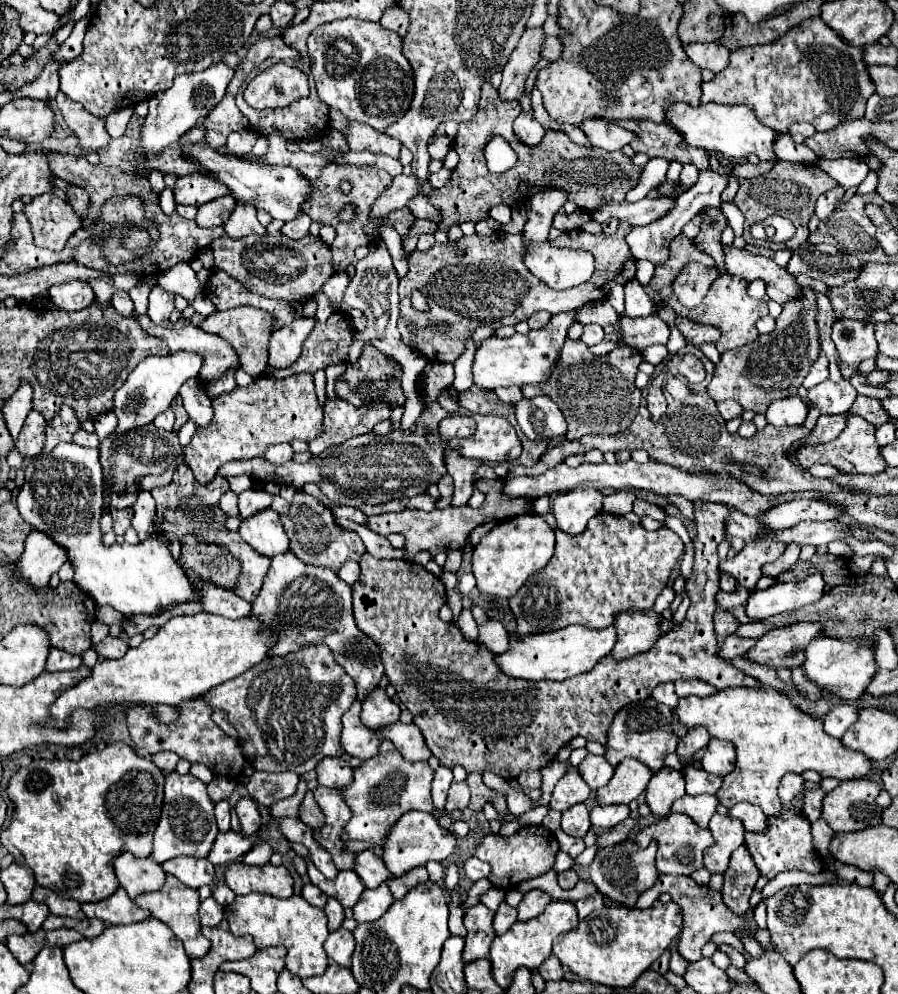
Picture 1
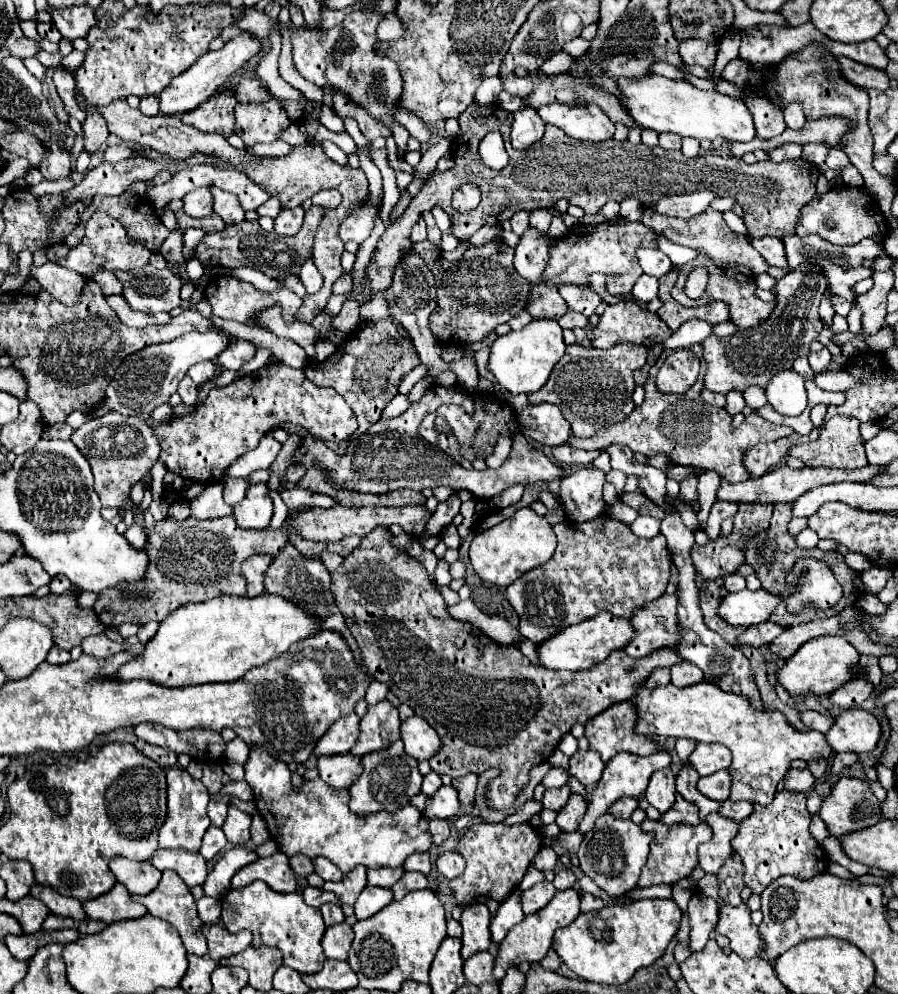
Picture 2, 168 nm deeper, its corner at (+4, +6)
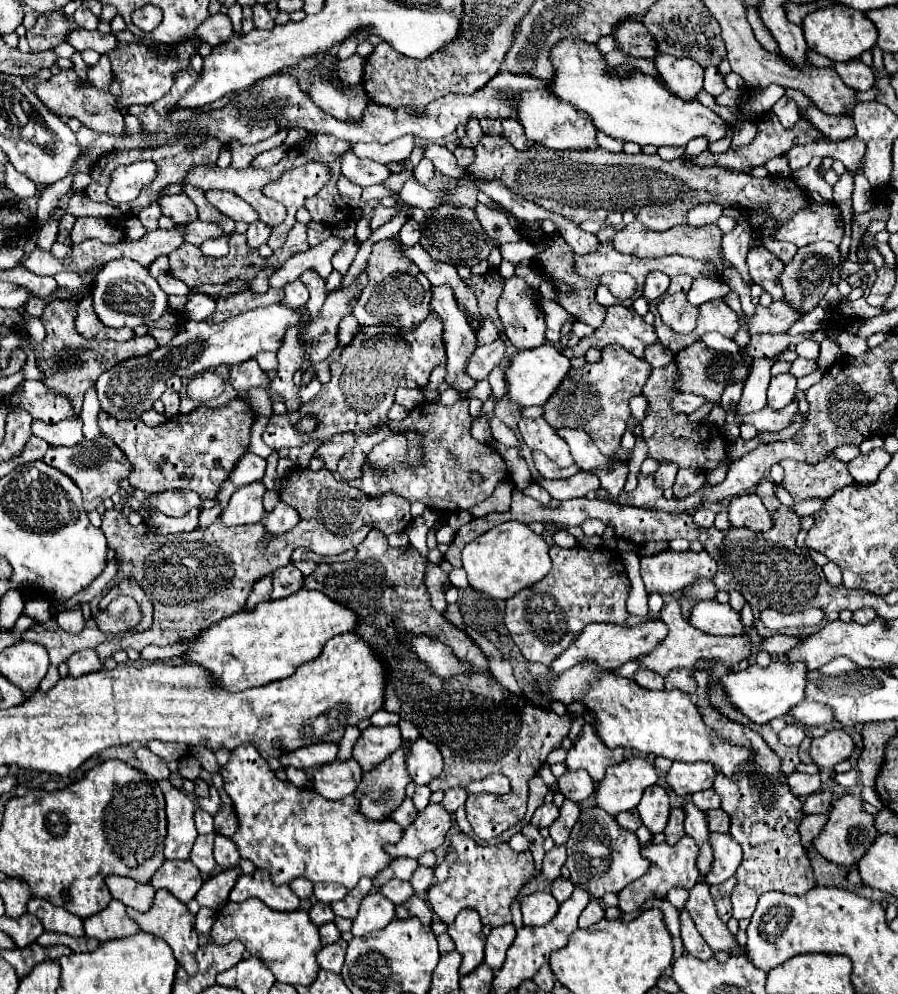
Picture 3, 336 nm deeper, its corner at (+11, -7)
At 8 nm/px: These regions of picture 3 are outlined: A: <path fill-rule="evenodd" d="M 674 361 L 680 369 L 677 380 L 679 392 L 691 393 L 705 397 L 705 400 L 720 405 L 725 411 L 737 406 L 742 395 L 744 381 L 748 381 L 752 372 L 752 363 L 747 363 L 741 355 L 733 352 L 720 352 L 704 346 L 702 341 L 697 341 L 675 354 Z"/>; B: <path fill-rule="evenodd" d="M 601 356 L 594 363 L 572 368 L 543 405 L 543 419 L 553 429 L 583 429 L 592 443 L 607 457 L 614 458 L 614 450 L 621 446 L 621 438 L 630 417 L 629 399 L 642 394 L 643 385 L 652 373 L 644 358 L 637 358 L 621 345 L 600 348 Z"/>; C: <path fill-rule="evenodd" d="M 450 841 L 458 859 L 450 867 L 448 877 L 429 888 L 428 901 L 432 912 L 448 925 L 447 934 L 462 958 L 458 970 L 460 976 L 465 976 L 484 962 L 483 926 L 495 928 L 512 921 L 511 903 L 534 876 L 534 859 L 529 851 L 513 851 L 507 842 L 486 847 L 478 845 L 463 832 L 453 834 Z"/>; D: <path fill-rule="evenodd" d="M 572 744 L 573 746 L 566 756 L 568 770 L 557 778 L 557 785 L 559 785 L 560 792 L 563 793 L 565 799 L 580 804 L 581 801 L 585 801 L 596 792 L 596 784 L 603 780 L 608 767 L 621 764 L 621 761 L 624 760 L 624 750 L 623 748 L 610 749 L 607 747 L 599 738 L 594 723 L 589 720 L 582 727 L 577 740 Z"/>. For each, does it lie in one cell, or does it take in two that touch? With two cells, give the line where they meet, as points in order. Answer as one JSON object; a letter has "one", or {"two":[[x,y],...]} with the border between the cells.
{"A":{"two":[[743,383],[732,382],[729,384],[722,391],[719,404]]},"B":"one","C":{"two":[[483,925],[478,914],[472,908],[463,908],[448,926]]},"D":{"two":[[568,770],[583,768],[596,783]]}}

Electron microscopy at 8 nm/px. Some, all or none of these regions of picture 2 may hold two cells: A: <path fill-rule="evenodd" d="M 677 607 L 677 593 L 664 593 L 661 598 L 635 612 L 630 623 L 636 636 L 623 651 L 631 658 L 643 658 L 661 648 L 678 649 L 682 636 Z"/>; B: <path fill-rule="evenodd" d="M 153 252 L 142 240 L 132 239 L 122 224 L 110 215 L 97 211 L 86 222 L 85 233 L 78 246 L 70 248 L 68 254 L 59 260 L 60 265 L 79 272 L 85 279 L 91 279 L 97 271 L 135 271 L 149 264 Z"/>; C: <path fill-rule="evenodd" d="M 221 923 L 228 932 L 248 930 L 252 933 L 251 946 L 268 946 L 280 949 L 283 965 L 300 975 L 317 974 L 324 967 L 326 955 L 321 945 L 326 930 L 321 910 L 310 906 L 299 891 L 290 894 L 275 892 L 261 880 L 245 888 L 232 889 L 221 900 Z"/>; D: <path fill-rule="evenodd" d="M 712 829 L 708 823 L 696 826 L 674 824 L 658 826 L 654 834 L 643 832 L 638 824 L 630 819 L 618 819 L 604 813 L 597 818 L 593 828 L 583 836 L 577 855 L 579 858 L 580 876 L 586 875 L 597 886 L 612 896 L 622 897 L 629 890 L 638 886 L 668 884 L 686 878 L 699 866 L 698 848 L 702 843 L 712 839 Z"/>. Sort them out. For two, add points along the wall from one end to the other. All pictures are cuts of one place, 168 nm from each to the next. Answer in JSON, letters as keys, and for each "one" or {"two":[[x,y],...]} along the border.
{"A":"one","B":"one","C":"one","D":{"two":[[653,834],[649,843],[649,853],[641,868],[636,882],[637,885]]}}

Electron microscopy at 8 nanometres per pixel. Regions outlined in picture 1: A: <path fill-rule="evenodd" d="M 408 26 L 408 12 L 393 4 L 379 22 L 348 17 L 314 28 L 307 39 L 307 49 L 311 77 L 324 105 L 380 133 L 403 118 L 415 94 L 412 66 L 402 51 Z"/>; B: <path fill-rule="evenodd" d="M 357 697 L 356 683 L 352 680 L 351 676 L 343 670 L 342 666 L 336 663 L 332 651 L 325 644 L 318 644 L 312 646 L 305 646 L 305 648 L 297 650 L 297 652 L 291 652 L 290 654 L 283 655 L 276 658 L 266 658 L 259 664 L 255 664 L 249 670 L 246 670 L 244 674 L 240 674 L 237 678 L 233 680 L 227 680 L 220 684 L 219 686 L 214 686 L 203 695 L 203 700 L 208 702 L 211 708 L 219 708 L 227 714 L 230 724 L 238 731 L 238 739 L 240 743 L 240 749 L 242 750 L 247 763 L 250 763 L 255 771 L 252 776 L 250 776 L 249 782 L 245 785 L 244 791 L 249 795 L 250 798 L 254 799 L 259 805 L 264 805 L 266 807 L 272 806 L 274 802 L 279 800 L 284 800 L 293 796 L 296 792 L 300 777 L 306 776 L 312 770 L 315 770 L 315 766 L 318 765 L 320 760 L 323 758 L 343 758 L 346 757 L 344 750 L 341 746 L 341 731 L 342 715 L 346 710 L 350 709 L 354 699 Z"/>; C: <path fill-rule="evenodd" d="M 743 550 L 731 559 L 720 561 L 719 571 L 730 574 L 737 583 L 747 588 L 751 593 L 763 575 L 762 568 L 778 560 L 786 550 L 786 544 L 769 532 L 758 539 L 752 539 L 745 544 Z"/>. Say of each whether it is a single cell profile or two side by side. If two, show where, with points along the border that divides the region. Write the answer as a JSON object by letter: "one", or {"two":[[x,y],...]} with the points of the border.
{"A":{"two":[[378,23],[395,31],[402,37]]},"B":{"two":[[255,770],[274,772],[288,770],[293,771],[299,777]]},"C":"one"}

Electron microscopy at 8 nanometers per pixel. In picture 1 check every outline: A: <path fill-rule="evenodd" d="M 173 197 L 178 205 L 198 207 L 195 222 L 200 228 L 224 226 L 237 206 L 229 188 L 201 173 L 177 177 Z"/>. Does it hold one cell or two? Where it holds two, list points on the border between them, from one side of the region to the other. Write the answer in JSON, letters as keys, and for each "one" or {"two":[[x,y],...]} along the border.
{"A":{"two":[[230,194],[227,193],[211,199],[198,207]]}}

